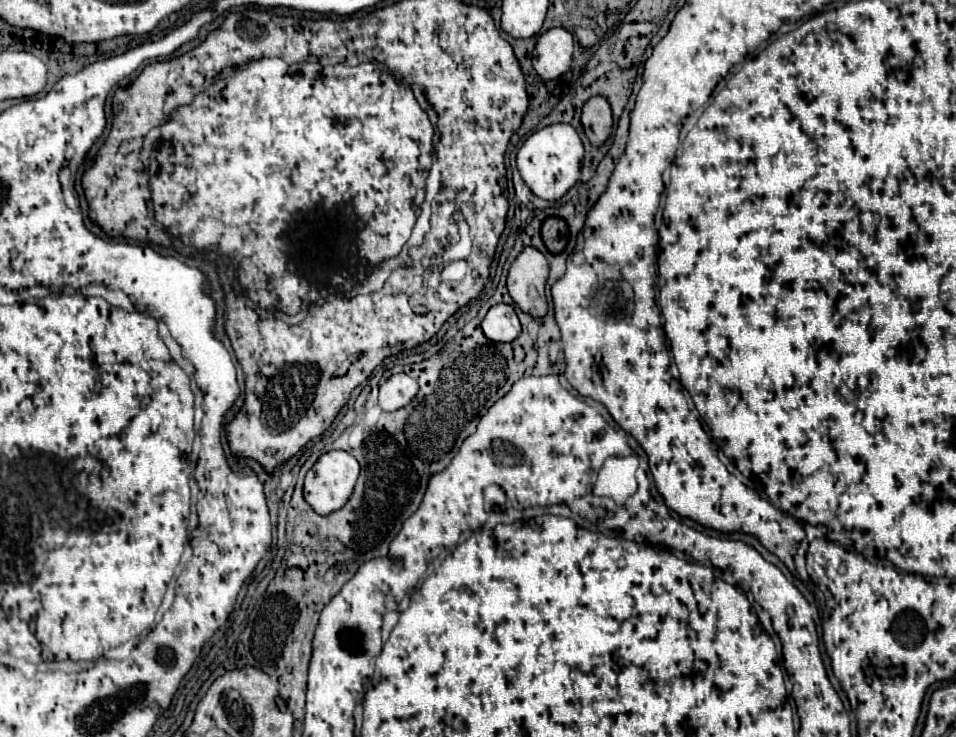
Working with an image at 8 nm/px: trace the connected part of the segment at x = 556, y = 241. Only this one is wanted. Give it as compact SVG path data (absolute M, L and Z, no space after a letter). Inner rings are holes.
M547 218L541 226L541 236L543 236L543 242L551 254L563 252L569 242L567 222L561 218Z

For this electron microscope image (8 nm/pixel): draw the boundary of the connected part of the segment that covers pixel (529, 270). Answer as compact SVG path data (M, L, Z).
M533 246L523 248L509 268L507 290L513 302L533 318L543 318L547 314L545 282L549 276L547 258Z

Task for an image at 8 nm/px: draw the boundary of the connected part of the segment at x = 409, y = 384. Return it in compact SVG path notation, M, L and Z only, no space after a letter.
M393 374L379 386L379 406L387 412L407 406L417 394L417 382L407 374Z

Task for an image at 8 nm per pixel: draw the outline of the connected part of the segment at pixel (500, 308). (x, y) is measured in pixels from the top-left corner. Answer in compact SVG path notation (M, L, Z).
M495 304L493 308L489 308L481 322L481 328L493 342L513 342L521 332L519 318L509 304Z

